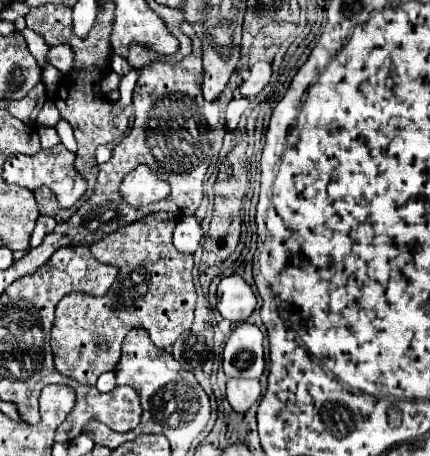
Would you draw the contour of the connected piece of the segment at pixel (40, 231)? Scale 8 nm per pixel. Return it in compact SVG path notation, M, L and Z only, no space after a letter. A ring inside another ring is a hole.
M39 216L37 218L37 224L35 224L35 230L33 230L33 234L31 234L31 240L29 240L29 244L31 246L39 246L41 242L43 242L43 238L55 228L55 218L51 218L51 216Z

